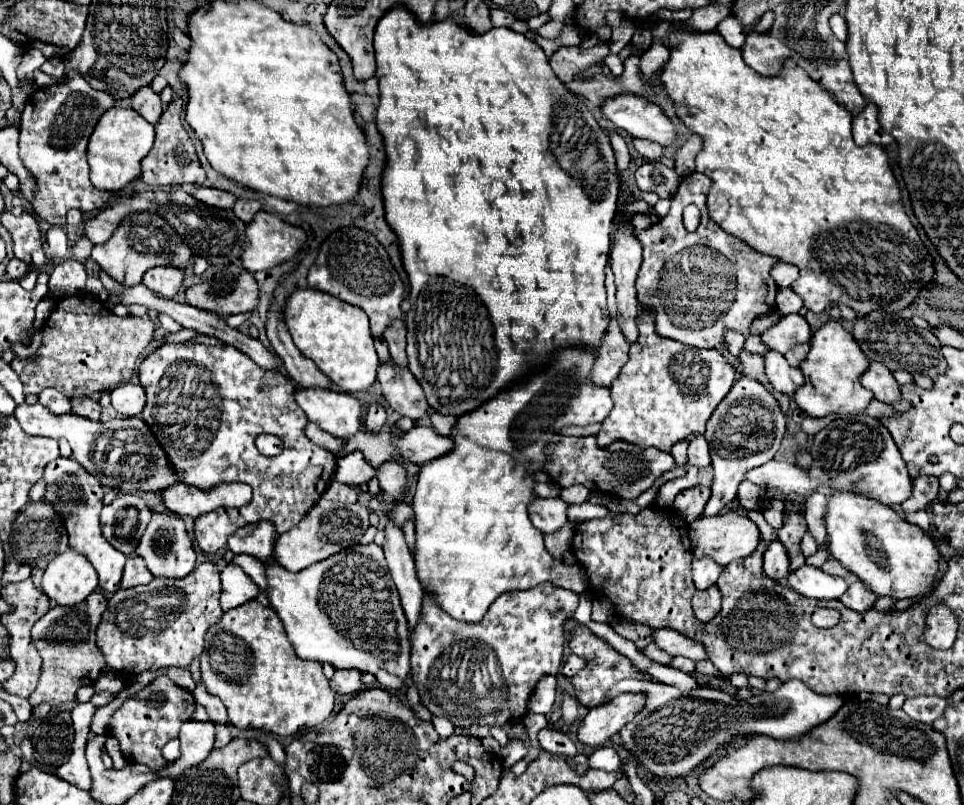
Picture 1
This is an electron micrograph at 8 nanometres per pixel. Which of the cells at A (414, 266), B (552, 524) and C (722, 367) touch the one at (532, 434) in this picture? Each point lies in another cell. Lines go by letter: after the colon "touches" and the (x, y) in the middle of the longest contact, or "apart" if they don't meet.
A: touches (525, 374)
B: touches (530, 518)
C: touches (612, 406)

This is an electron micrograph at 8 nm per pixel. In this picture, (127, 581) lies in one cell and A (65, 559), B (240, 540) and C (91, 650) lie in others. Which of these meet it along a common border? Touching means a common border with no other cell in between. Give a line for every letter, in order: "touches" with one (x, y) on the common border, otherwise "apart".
A: apart
B: apart
C: apart

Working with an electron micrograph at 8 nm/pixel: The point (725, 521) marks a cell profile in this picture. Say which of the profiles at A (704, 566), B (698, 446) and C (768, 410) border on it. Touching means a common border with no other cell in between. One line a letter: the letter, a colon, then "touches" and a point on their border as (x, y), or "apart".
A: touches (713, 558)
B: apart
C: touches (710, 518)

